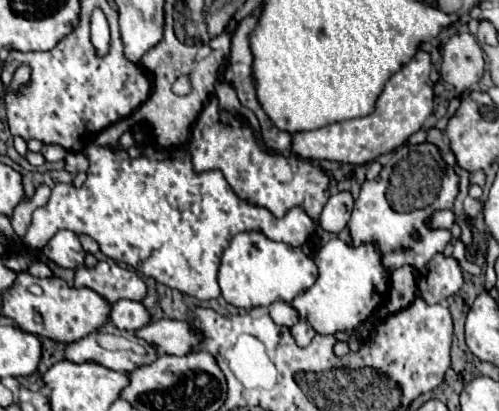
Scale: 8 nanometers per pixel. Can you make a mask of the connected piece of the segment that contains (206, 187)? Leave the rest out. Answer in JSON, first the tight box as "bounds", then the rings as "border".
{"bounds":[24,144,314,300],"border":[[[90,144],[88,160],[88,178],[80,190],[72,184],[56,184],[52,188],[48,204],[34,210],[32,224],[24,236],[26,248],[42,250],[42,246],[46,246],[46,242],[50,242],[50,238],[58,230],[88,234],[100,244],[102,254],[106,254],[108,258],[124,262],[136,272],[152,276],[160,284],[166,284],[178,292],[184,292],[198,300],[212,300],[220,296],[218,266],[222,252],[234,234],[258,230],[264,232],[270,240],[280,240],[296,248],[306,244],[306,240],[310,240],[310,236],[314,234],[314,222],[302,208],[292,208],[284,218],[274,218],[268,210],[250,206],[248,202],[240,200],[218,170],[194,174],[186,148],[156,150],[142,158],[130,158],[122,148],[118,150]]]}

